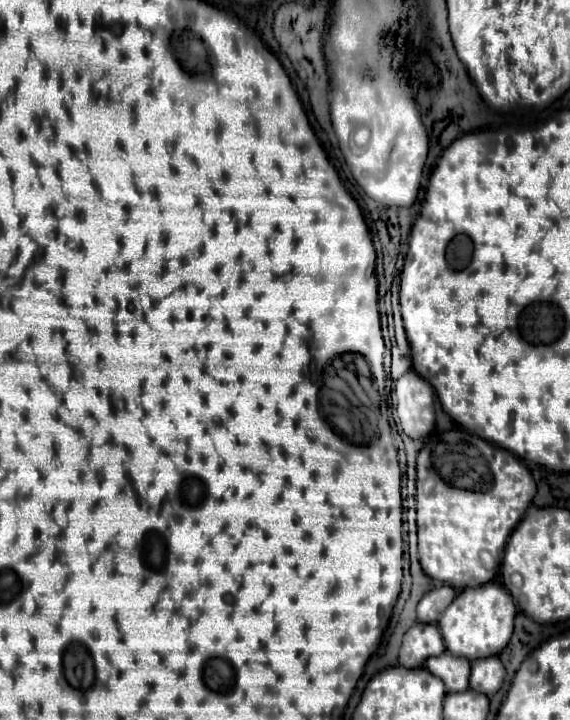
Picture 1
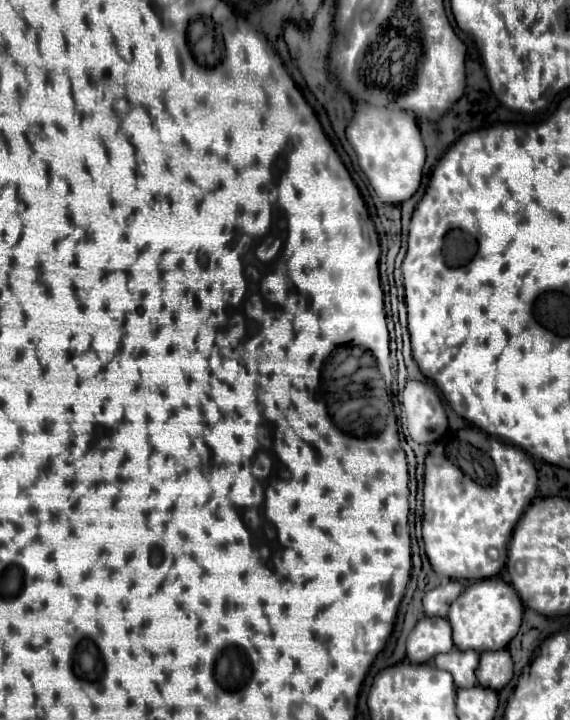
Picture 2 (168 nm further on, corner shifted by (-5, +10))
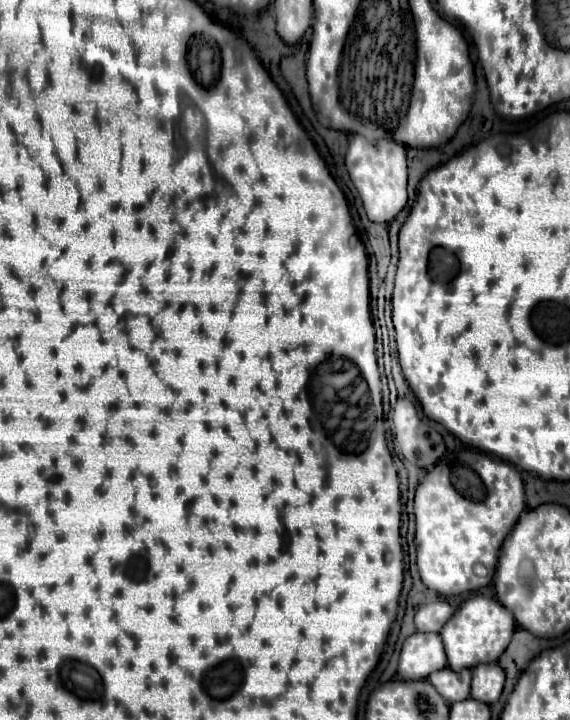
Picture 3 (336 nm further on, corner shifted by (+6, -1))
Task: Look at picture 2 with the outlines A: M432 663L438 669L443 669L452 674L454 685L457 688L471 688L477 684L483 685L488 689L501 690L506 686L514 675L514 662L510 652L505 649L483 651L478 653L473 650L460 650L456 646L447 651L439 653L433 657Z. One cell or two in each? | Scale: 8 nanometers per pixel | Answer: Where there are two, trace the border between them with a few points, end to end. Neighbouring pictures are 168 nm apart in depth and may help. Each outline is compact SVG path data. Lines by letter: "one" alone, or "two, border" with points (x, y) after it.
A: two, border (479, 654), (475, 670), (477, 683)

